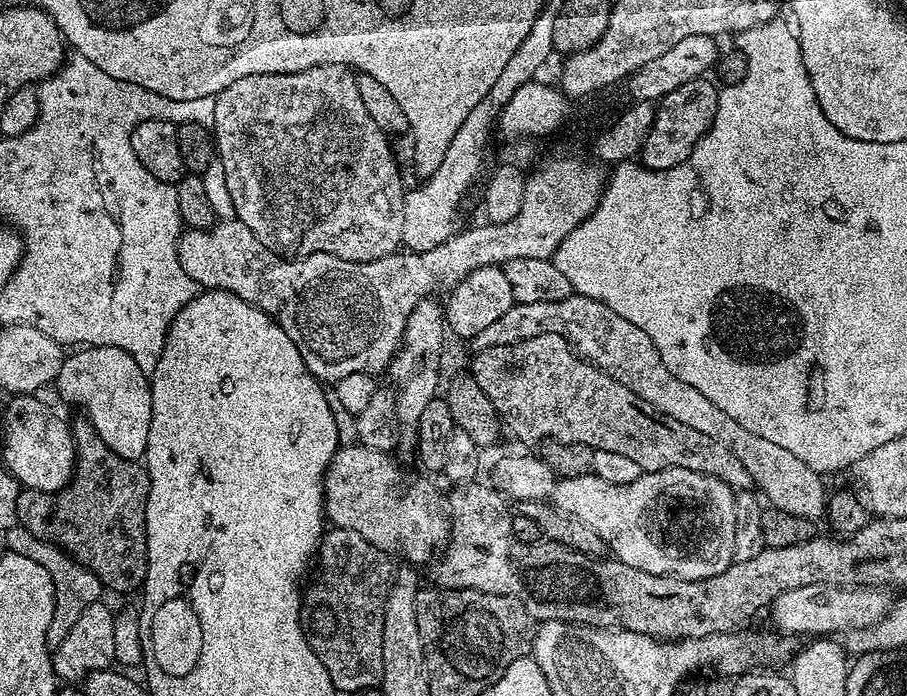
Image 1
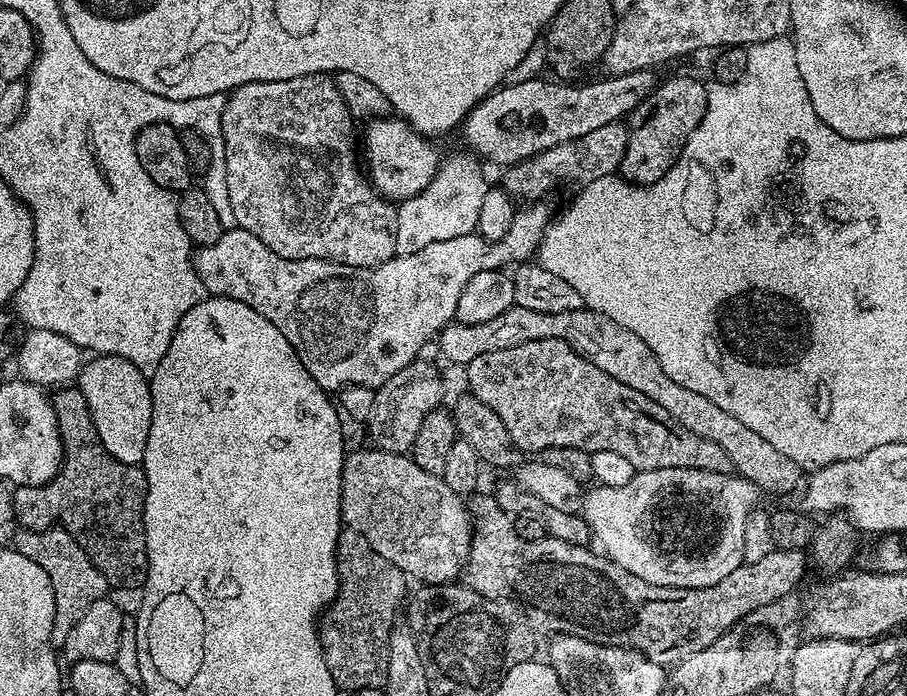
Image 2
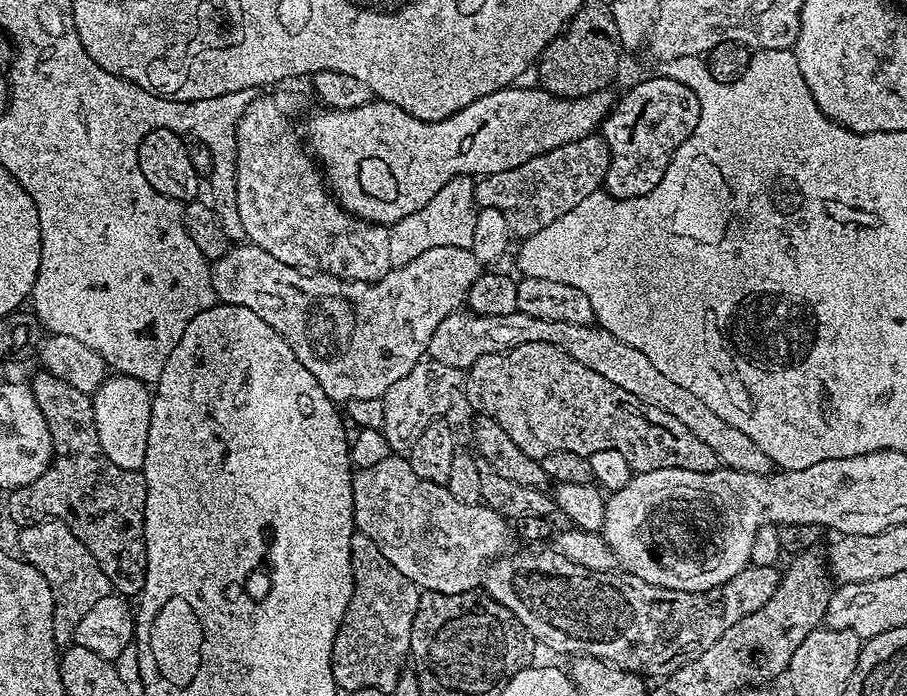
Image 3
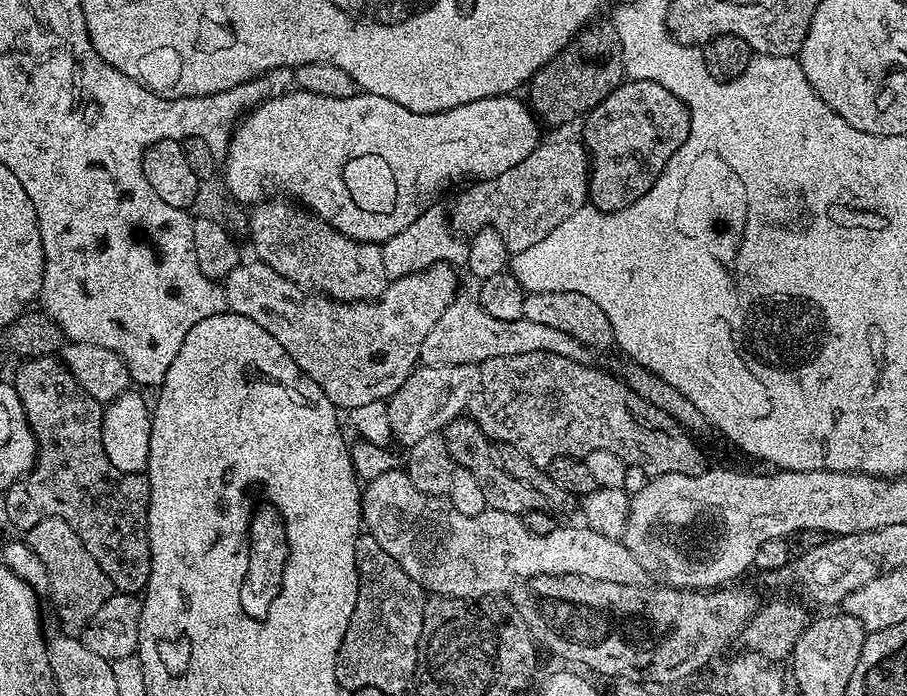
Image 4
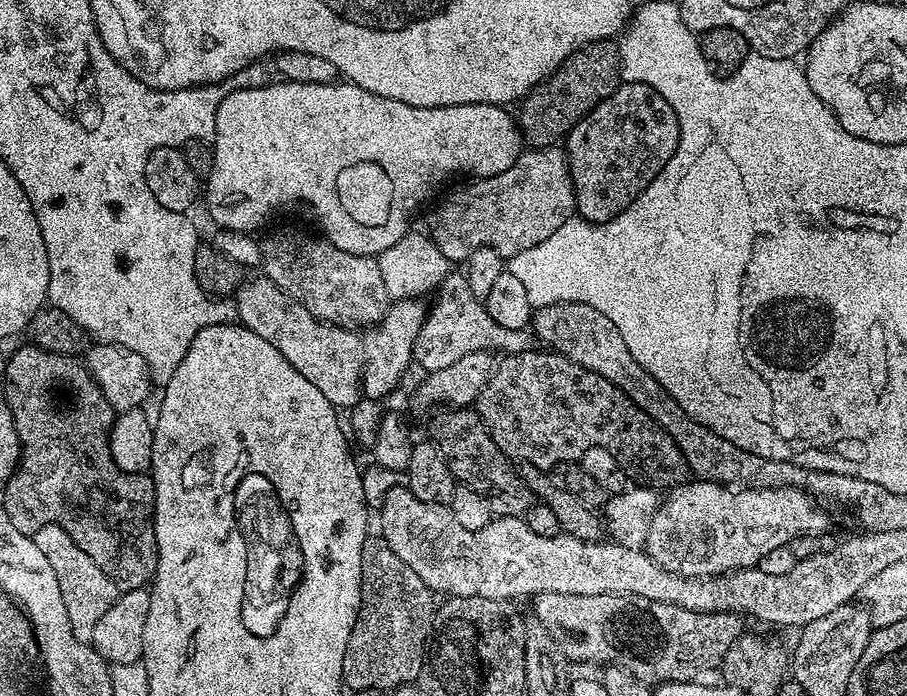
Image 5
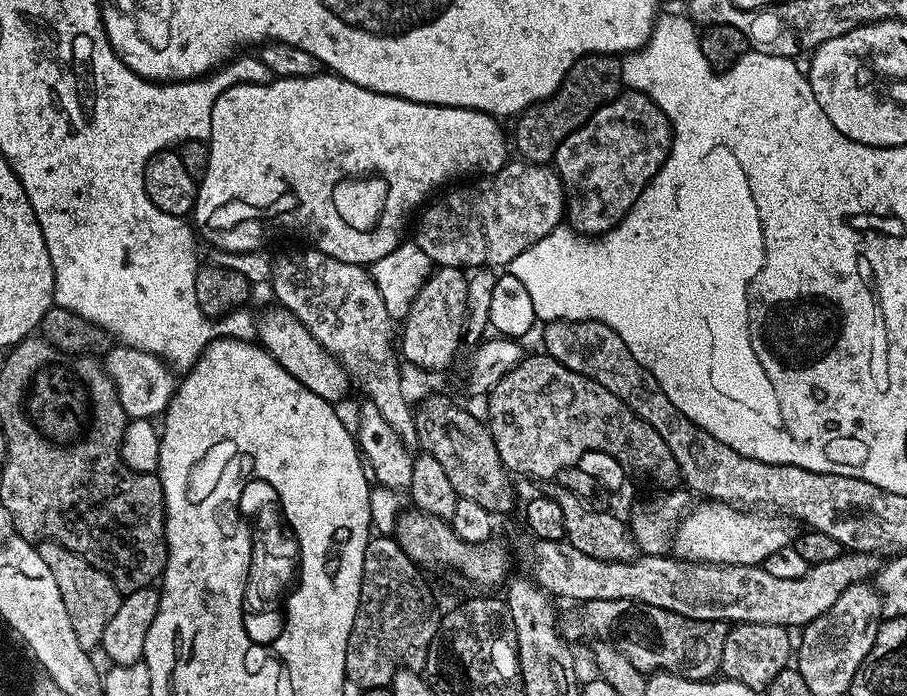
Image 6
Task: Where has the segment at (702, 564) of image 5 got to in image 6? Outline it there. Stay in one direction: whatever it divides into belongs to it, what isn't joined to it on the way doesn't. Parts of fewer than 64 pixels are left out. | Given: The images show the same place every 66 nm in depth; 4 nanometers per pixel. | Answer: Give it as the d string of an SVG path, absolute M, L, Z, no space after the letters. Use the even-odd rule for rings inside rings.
M711 499L700 502L700 505L694 508L685 511L680 518L680 525L676 527L676 533L672 535L670 552L677 560L692 560L695 564L763 565L764 560L770 558L770 554L774 554L774 550L789 547L798 535L797 521L788 514L761 514L756 510L745 510L739 506Z

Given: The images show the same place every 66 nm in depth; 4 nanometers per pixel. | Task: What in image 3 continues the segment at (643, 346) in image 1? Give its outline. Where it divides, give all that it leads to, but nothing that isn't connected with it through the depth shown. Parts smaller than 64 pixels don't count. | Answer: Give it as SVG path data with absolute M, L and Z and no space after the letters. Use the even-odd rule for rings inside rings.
M467 310L451 312L442 322L438 322L438 330L432 332L426 353L427 359L442 362L442 366L454 366L461 370L472 367L482 354L498 354L506 350L514 350L514 346L526 346L526 342L546 342L550 346L564 349L570 358L582 362L582 366L590 366L590 370L598 370L602 378L614 382L614 386L622 386L622 390L630 390L638 398L642 398L650 406L658 406L666 410L682 426L694 430L697 438L702 438L710 450L718 454L721 465L739 472L749 472L760 476L769 475L774 465L768 455L754 442L754 438L746 438L742 430L730 426L706 402L694 398L690 390L670 382L650 363L650 358L636 350L622 338L616 338L607 330L592 324L571 324L570 322L550 322L550 318L534 318L525 312L514 311L501 316L476 316Z

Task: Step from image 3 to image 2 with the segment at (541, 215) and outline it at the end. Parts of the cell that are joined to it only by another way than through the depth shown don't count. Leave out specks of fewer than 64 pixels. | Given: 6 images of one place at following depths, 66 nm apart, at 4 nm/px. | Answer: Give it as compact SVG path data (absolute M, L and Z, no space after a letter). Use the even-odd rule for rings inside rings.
M617 122L601 126L599 130L590 130L590 134L582 134L582 138L547 148L521 164L507 167L501 187L508 195L520 202L540 202L545 199L548 184L576 184L583 186L594 182L594 178L613 175L619 169L626 142L628 141L627 123Z

